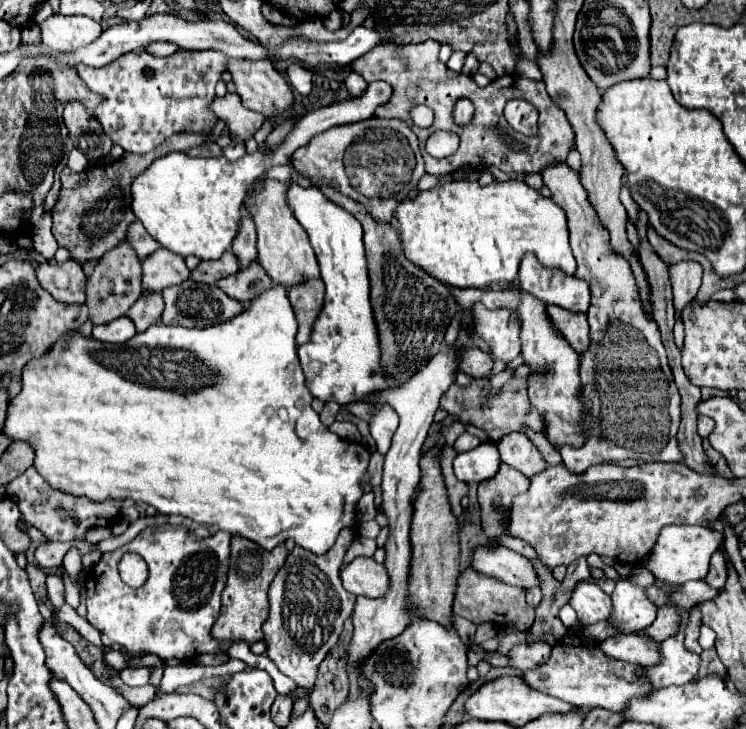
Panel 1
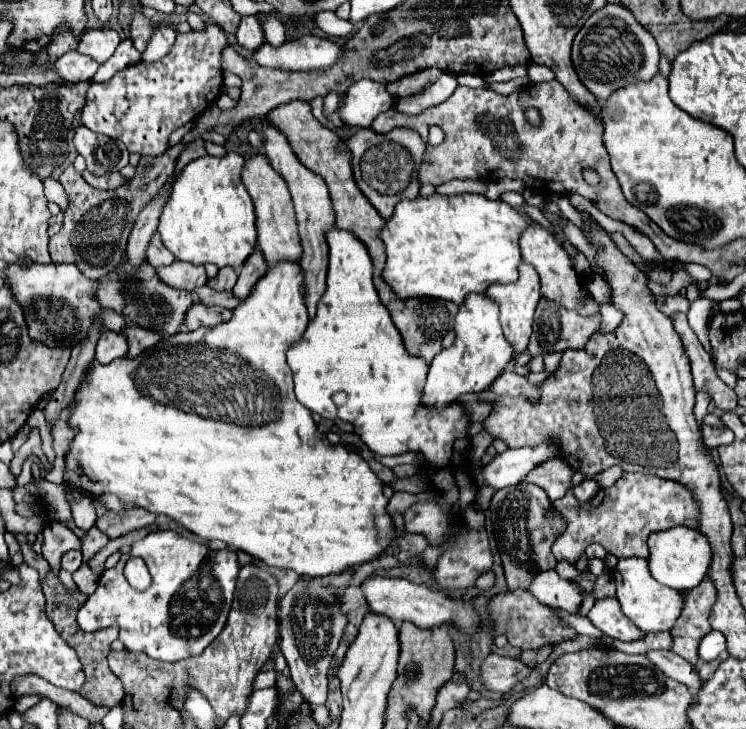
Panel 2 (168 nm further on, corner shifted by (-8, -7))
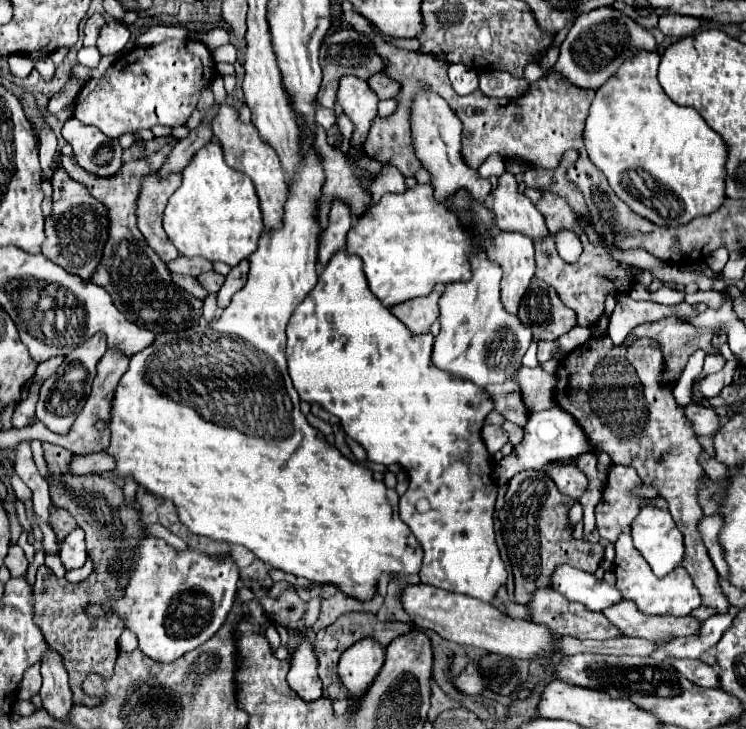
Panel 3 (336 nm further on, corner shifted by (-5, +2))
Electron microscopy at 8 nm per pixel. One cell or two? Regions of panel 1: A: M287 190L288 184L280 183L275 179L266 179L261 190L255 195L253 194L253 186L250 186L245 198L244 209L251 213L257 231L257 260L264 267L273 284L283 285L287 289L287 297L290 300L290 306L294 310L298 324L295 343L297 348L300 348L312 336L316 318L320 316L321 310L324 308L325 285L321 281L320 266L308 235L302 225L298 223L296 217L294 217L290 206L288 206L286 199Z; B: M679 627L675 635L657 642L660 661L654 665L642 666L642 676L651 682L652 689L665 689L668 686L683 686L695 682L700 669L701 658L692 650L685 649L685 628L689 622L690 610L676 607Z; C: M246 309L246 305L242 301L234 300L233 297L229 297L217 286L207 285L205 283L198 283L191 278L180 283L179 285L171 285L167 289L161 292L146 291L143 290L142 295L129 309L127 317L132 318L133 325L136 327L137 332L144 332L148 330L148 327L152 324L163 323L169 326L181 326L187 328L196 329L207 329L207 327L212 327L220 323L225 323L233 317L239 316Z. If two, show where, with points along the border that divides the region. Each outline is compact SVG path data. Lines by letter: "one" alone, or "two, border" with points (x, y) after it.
A: two, border (320, 280), (314, 278), (305, 280), (287, 290)
B: one
C: two, border (161, 292), (164, 305), (158, 322)

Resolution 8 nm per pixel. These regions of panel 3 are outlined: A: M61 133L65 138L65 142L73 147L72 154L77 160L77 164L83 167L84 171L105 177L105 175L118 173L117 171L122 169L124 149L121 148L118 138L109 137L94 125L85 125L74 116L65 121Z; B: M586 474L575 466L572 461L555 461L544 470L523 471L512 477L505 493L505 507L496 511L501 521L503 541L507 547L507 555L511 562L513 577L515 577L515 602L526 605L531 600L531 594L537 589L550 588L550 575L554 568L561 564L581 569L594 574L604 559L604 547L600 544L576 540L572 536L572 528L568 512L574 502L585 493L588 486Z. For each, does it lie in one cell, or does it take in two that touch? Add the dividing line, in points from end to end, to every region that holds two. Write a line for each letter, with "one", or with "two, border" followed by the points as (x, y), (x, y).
A: one
B: two, border (544, 469), (544, 472), (556, 488), (570, 496), (574, 501)

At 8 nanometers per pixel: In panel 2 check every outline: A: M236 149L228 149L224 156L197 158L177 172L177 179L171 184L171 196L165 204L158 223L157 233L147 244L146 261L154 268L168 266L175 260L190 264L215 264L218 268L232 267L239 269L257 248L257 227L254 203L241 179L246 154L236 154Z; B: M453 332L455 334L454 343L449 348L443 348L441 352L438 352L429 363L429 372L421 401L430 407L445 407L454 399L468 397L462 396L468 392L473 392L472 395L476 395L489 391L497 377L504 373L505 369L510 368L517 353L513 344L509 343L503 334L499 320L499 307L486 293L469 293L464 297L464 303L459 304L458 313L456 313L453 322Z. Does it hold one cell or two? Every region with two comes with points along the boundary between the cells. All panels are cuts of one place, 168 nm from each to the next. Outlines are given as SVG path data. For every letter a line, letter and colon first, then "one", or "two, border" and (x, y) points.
A: two, border (158, 233), (163, 245), (177, 259)
B: one

